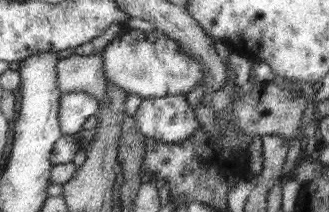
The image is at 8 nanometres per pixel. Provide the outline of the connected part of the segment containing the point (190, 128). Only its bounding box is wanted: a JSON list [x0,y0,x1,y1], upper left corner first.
[134,95,201,143]

